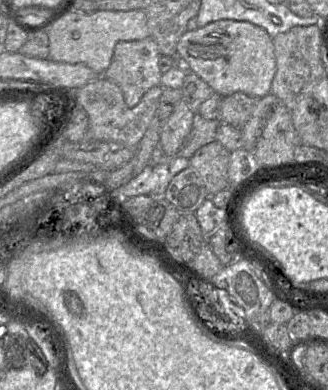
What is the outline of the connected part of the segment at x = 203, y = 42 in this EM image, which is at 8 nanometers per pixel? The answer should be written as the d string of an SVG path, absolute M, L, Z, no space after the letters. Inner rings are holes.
M219 20L195 31L187 31L178 42L175 58L223 97L244 93L263 98L271 93L276 73L273 38L250 22Z

